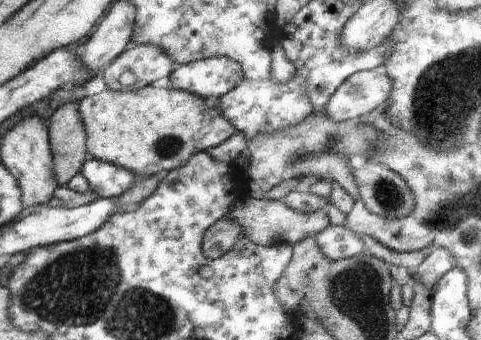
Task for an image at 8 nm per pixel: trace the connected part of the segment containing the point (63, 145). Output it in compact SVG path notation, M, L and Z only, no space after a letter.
M73 103L58 107L50 117L49 129L58 184L66 185L82 171L88 158L87 132L80 110Z

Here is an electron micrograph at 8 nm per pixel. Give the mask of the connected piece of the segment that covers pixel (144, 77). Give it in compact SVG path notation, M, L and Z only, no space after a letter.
M136 45L118 56L113 64L104 71L103 80L113 91L135 91L152 85L159 78L168 78L176 64L156 45Z

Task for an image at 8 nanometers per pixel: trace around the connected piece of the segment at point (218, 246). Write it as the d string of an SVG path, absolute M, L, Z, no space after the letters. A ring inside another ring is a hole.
M222 217L206 229L202 241L202 252L206 258L215 259L226 254L244 234L237 220Z

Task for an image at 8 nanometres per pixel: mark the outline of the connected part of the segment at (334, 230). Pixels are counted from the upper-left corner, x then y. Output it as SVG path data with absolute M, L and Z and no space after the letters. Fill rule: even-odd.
M328 223L314 237L319 249L329 259L352 258L365 253L360 236L344 225Z

